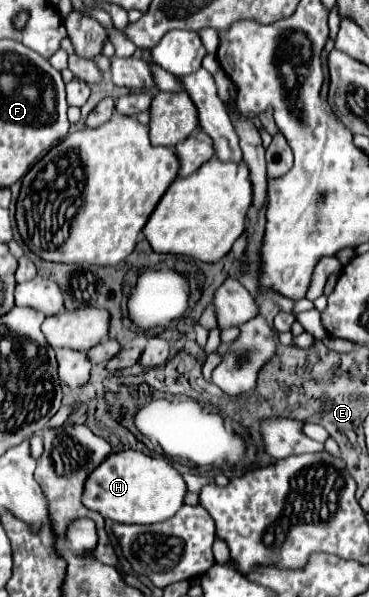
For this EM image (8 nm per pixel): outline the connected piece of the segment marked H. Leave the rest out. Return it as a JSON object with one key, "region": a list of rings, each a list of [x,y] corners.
{"region":[[[141,451],[113,453],[91,475],[85,487],[83,501],[89,509],[117,523],[151,525],[171,519],[185,503],[187,485],[181,473],[163,457],[149,457]]]}

